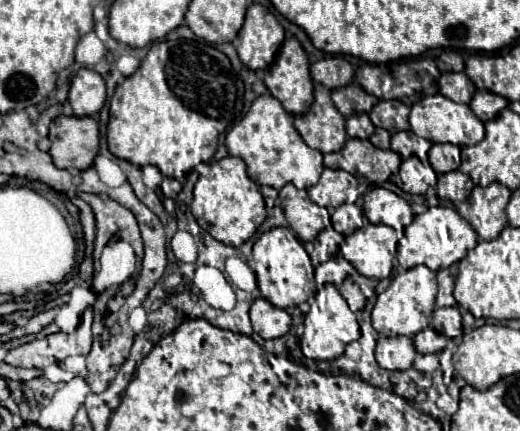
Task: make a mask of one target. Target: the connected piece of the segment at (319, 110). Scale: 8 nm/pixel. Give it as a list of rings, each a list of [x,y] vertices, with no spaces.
[[[321,84],[315,86],[313,106],[305,114],[295,116],[295,128],[305,144],[323,154],[341,150],[347,140],[345,116],[333,106],[331,92]]]

